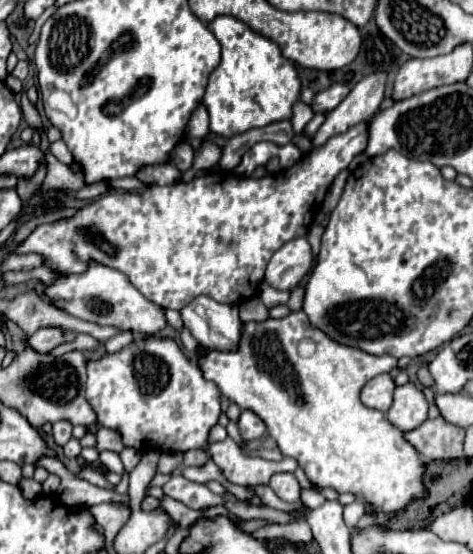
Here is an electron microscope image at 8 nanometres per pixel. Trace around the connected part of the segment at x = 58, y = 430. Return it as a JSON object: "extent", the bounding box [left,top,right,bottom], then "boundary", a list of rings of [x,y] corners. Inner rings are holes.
{"extent":[53,420,73,446],"boundary":[[[65,420],[53,424],[53,438],[55,438],[57,446],[63,446],[71,438],[71,428],[73,426],[69,422],[65,422]]]}

